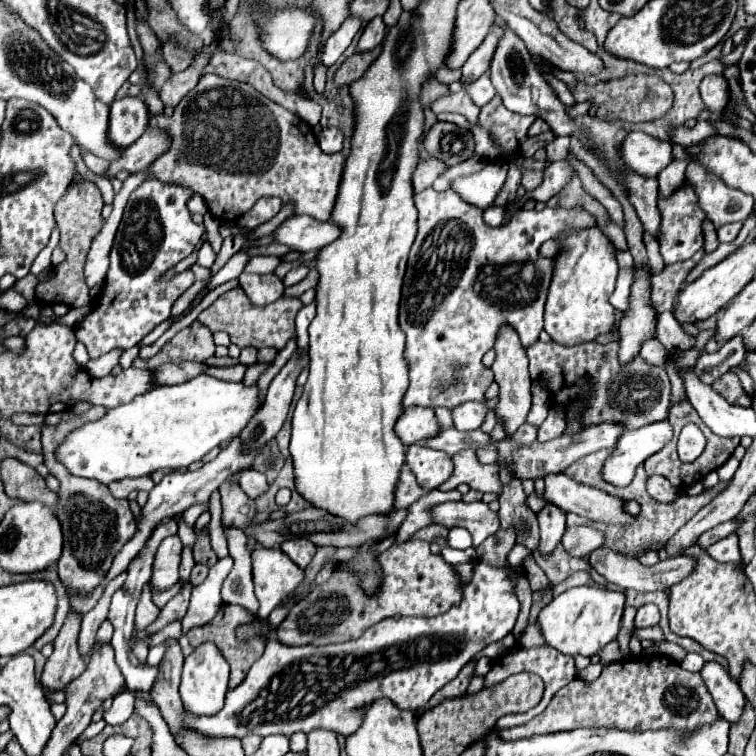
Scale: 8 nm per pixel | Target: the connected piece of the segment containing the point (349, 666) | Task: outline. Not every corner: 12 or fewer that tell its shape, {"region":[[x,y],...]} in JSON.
{"region":[[474,561],[462,601],[356,641],[276,639],[208,737],[358,731],[416,713],[518,617],[522,567]]}

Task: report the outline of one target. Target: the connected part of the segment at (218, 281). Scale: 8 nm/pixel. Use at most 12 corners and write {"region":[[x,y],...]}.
{"region":[[239,251],[216,273],[207,289],[238,278],[250,256]]}

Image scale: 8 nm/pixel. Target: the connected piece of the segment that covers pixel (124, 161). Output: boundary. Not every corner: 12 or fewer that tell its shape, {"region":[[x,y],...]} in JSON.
{"region":[[152,127],[144,131],[106,177],[118,171],[140,171],[168,149],[168,135]]}

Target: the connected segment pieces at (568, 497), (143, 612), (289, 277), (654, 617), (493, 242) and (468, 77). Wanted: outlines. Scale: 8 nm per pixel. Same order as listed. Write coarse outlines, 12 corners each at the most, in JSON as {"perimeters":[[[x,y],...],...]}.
{"perimeters":[[[544,477],[544,499],[566,513],[630,525],[622,499],[576,483]],[[150,584],[144,585],[136,607],[136,629],[148,627],[160,615],[150,599]],[[304,265],[290,269],[284,277],[286,287],[296,285],[306,277]],[[654,603],[638,609],[634,625],[654,627],[660,621],[660,611]],[[414,193],[400,301],[404,407],[484,401],[482,355],[542,331],[548,239],[586,211],[488,227]],[[502,27],[486,35],[484,43],[462,67],[464,85],[488,71]]]}

